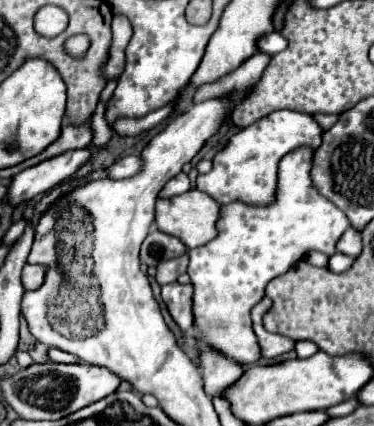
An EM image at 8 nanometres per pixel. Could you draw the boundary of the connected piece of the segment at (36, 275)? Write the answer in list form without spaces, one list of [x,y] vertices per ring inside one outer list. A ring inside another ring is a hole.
[[[26,264],[26,268],[22,270],[22,284],[26,290],[36,290],[44,284],[44,276],[48,272],[48,266],[40,266],[40,264]]]

